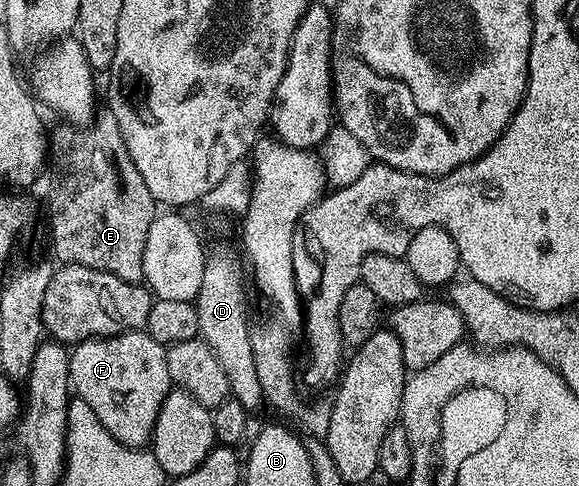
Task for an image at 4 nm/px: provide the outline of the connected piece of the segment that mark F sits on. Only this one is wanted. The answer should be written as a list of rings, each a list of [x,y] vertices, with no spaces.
[[[144,329],[75,344],[68,357],[68,377],[75,398],[90,405],[94,417],[128,447],[143,448],[151,440],[158,409],[174,387],[166,369],[165,344]]]

